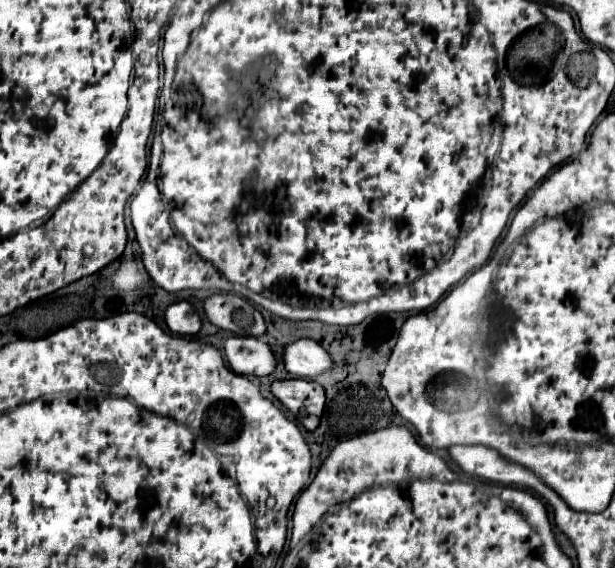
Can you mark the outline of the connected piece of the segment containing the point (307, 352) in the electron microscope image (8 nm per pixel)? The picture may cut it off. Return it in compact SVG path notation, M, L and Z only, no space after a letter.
M297 340L285 346L283 362L287 372L295 378L315 378L333 370L331 356L315 340Z

